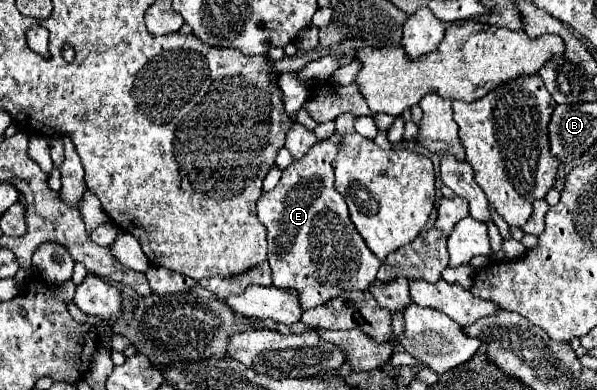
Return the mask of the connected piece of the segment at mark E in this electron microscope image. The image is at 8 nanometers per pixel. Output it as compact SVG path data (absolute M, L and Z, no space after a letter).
M333 134L329 140L311 146L305 158L283 170L275 190L263 194L257 202L259 220L267 228L273 286L295 290L301 310L323 306L347 290L367 292L381 266L381 260L369 252L353 228L347 204L333 186L331 162L337 156L337 140L341 136Z

